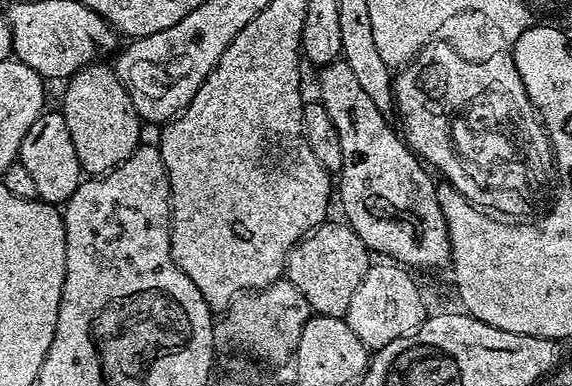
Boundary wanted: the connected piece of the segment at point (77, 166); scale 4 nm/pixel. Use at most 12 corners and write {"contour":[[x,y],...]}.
{"contour":[[60,111],[42,112],[19,163],[45,203],[61,206],[83,173]]}

